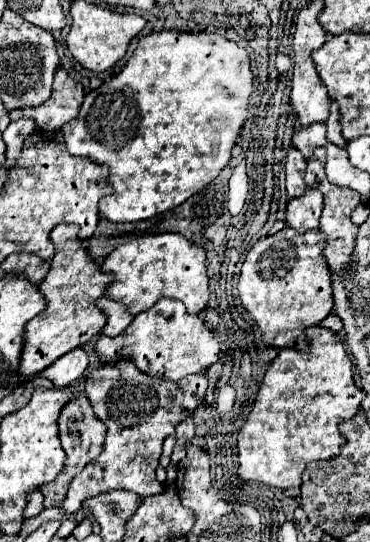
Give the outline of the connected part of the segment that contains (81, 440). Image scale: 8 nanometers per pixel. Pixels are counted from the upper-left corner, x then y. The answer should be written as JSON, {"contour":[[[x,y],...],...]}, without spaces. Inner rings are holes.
{"contour":[[[79,393],[75,395],[59,413],[59,439],[63,443],[63,451],[67,455],[65,459],[65,467],[63,471],[51,481],[51,483],[45,483],[43,487],[39,487],[39,491],[43,493],[45,497],[45,507],[59,507],[59,503],[63,501],[63,495],[67,493],[67,483],[71,483],[71,479],[89,463],[93,461],[101,449],[103,449],[103,441],[105,441],[105,425],[95,417],[91,405],[89,405],[89,399]]]}

